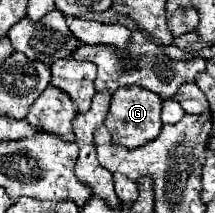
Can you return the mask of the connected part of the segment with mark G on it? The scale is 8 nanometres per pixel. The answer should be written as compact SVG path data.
M128 85L128 87L120 87L116 93L112 93L110 111L108 111L104 125L116 145L136 149L158 137L158 133L162 129L160 111L162 111L162 99L156 93L142 89L138 85Z

